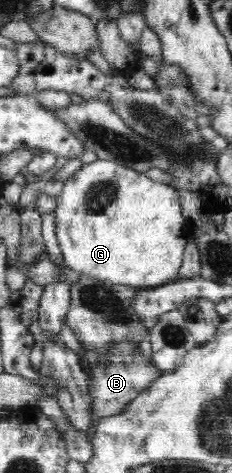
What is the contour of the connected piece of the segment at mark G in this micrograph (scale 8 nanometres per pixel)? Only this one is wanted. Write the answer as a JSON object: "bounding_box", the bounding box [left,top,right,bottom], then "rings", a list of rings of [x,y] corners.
{"bounding_box":[55,159,189,288],"rings":[[[98,159],[94,163],[83,165],[81,169],[78,169],[73,174],[63,183],[64,188],[56,198],[58,204],[55,208],[55,234],[66,266],[74,270],[74,272],[78,272],[78,274],[118,285],[136,285],[136,287],[152,288],[156,287],[156,285],[164,285],[178,279],[178,272],[180,267],[182,267],[182,259],[186,249],[185,245],[189,238],[182,234],[182,224],[186,219],[182,216],[181,200],[177,191],[172,186],[154,182],[145,173],[134,171],[129,169],[129,167],[123,167],[121,164],[108,159]]]}

